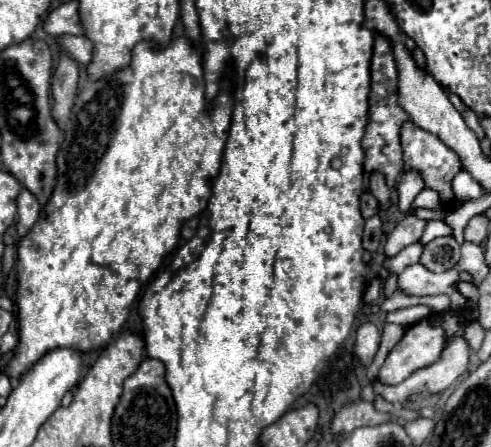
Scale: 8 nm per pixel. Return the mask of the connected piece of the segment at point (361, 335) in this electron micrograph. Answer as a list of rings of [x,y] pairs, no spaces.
[[[362,324],[356,332],[356,356],[360,358],[362,366],[370,366],[374,354],[380,346],[380,330],[374,324]]]

